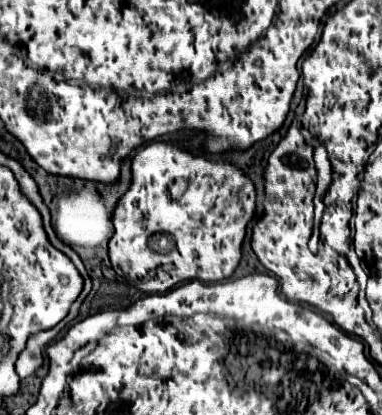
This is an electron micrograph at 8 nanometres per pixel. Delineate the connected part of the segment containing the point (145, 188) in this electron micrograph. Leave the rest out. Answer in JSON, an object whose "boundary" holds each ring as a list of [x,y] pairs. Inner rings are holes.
{"boundary":[[[151,142],[149,146],[141,148],[133,156],[131,166],[133,184],[119,200],[113,214],[115,234],[109,242],[113,270],[125,276],[131,286],[149,294],[169,292],[179,282],[219,282],[229,278],[241,260],[245,228],[255,212],[253,182],[237,166],[207,162],[207,156],[203,154],[189,154],[187,150],[163,142]],[[179,182],[183,182],[183,188],[179,194],[173,194],[173,186]]]}

